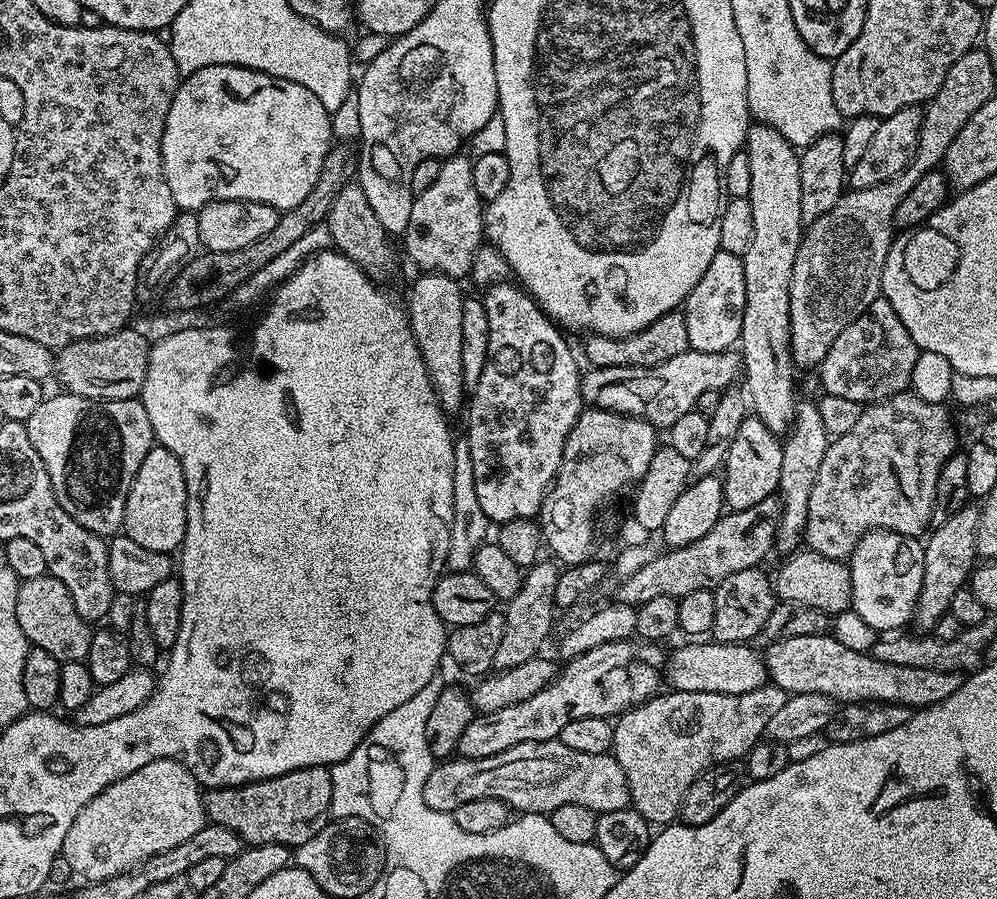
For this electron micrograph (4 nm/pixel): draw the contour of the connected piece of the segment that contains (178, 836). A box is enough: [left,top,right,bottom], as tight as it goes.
[62,760,205,881]

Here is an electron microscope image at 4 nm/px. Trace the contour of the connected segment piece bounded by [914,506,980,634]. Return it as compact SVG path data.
M965 506L958 514L950 514L946 522L935 525L927 533L924 544L924 573L922 574L922 590L918 594L914 624L924 634L931 633L938 618L949 615L954 594L969 583L970 573L977 567L976 535L978 534L978 518L980 509L976 506Z

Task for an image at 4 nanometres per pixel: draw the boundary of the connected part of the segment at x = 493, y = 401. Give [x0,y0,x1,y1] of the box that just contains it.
[466,282,586,526]

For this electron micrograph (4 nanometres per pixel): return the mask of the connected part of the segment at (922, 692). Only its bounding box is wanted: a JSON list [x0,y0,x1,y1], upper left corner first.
[763,634,965,710]

